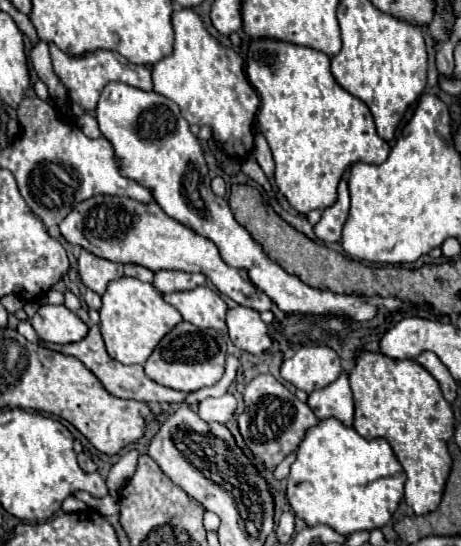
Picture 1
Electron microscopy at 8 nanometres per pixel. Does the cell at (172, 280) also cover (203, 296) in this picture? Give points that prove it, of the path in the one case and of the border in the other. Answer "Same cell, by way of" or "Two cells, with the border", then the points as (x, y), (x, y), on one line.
Two cells, with the border (162, 295), (164, 293), (194, 290), (199, 286), (206, 285)

